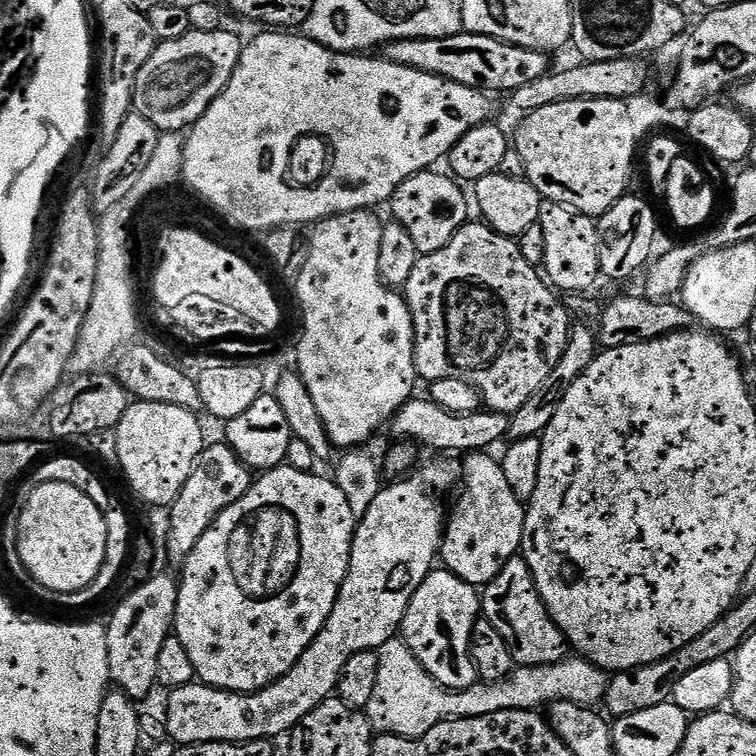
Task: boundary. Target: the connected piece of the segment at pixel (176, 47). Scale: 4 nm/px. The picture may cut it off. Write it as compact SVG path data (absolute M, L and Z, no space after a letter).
M229 30L219 32L187 32L182 38L174 38L174 42L159 41L150 54L146 66L138 72L138 78L134 82L134 94L132 95L132 112L141 116L147 124L152 124L160 133L179 132L191 129L202 114L206 114L208 107L222 94L222 90L230 82L234 70L240 61L240 49L242 40L239 40Z

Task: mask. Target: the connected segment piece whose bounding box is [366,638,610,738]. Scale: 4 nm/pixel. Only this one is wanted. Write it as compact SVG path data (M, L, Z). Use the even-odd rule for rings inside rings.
M393 638L388 640L382 647L379 648L378 651L380 653L380 657L378 658L378 682L376 685L374 685L374 694L371 696L370 702L368 703L366 715L368 717L368 721L371 722L373 729L375 729L377 733L386 736L410 736L415 738L417 736L421 736L422 734L426 734L431 728L442 723L442 721L451 720L457 716L481 716L482 714L498 714L502 710L522 710L523 712L531 712L533 710L543 709L543 704L545 704L545 706L557 704L559 700L562 702L574 702L575 704L582 705L584 707L595 707L596 705L599 705L601 701L603 701L603 698L608 690L608 681L610 679L609 675L603 668L597 667L596 664L592 664L588 660L583 658L572 658L576 660L565 658L563 660L559 660L556 664L547 664L546 666L534 666L533 668L517 667L507 680L499 680L493 684L477 683L474 686L470 686L466 690L462 690L461 692L452 692L448 688L442 687L440 683L437 682L435 678L433 678L430 673L422 667L422 665L420 665L418 658L414 658L414 654L404 644L403 639Z

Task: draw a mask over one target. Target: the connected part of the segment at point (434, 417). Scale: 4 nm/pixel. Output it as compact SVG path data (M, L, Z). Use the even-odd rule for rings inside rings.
M413 398L396 411L390 421L390 429L404 442L417 446L425 444L436 452L460 452L471 454L492 450L492 447L508 435L509 417L503 412L481 410L474 414L450 414L450 410L442 410L431 398Z

